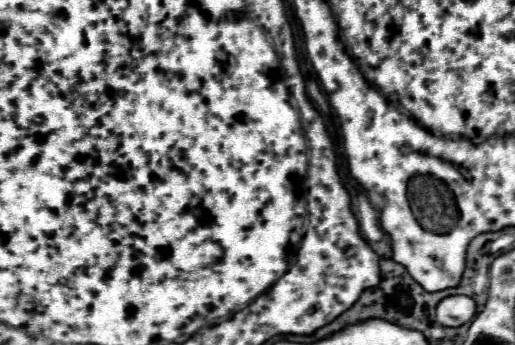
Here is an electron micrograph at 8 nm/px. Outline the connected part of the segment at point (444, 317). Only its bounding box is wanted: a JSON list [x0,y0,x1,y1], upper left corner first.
[436,295,476,327]

